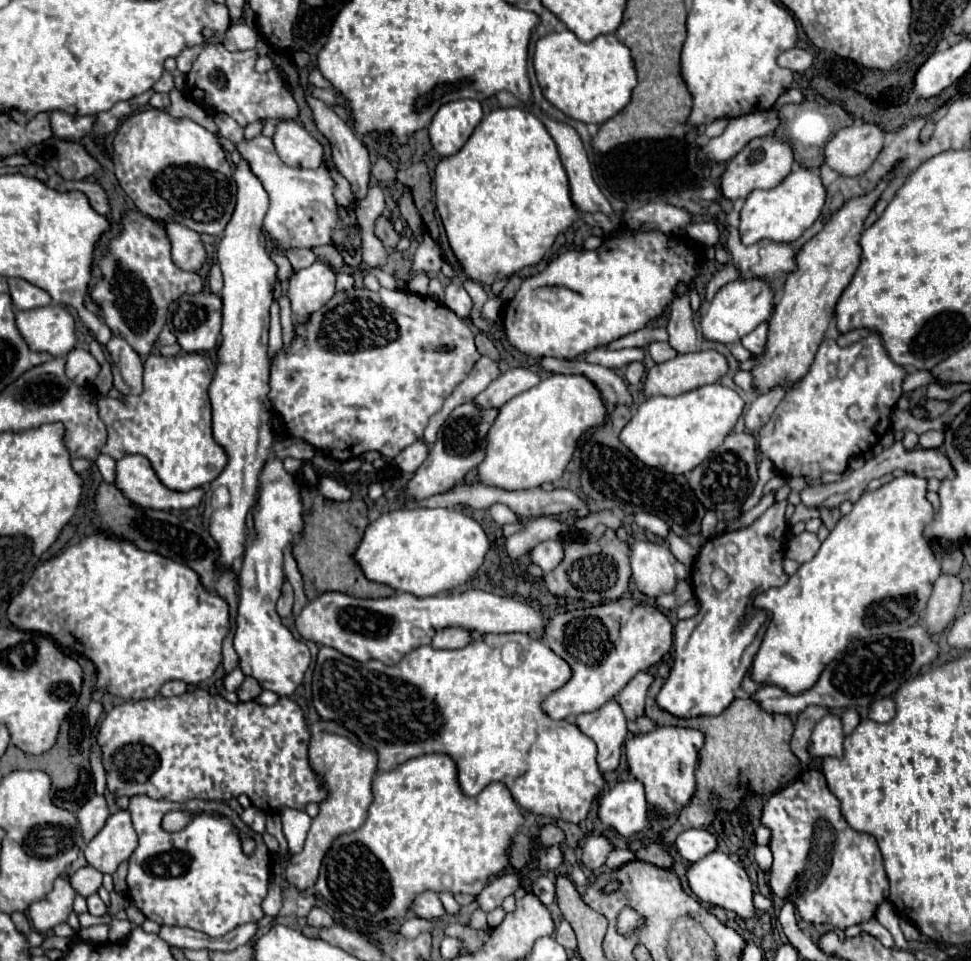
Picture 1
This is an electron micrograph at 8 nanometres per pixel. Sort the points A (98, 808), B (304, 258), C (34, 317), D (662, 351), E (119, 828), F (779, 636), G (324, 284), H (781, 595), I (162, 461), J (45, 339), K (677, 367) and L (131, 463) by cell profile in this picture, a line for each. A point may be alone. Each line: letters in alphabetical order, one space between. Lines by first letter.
A
B
C J
D
E
F H
G
I
K
L

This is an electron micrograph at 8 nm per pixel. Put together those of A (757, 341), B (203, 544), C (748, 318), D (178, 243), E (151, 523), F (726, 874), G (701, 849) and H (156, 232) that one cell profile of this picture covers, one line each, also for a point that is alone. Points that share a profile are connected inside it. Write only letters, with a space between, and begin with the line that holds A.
A
B E
C
D
F
G
H

